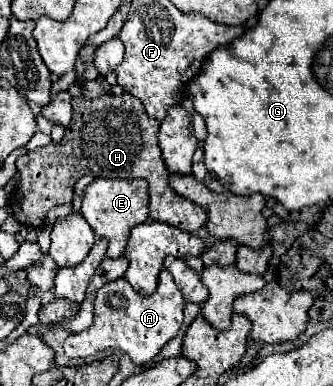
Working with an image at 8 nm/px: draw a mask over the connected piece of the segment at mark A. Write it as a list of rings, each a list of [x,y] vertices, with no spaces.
[[[167,270],[161,272],[157,290],[151,296],[137,294],[125,278],[117,278],[97,290],[93,308],[93,326],[89,326],[83,332],[69,334],[63,344],[65,354],[69,358],[87,358],[107,348],[119,348],[135,364],[147,364],[179,332],[183,324],[183,308],[185,298]]]

